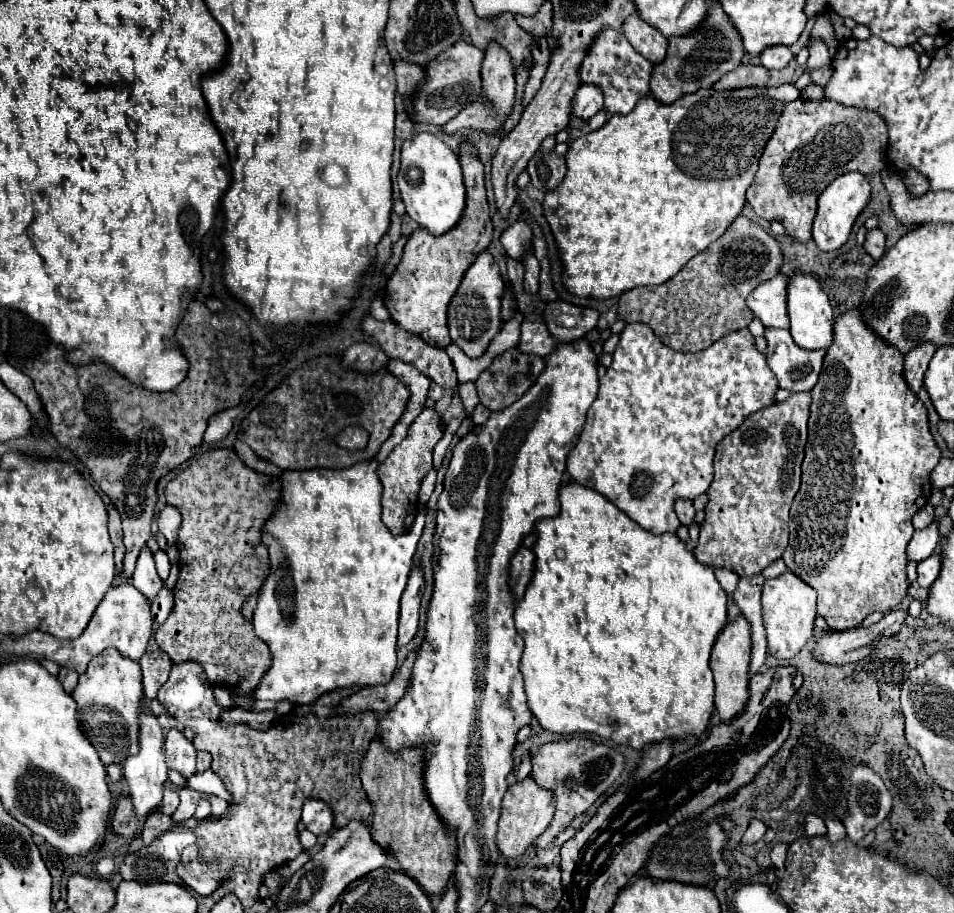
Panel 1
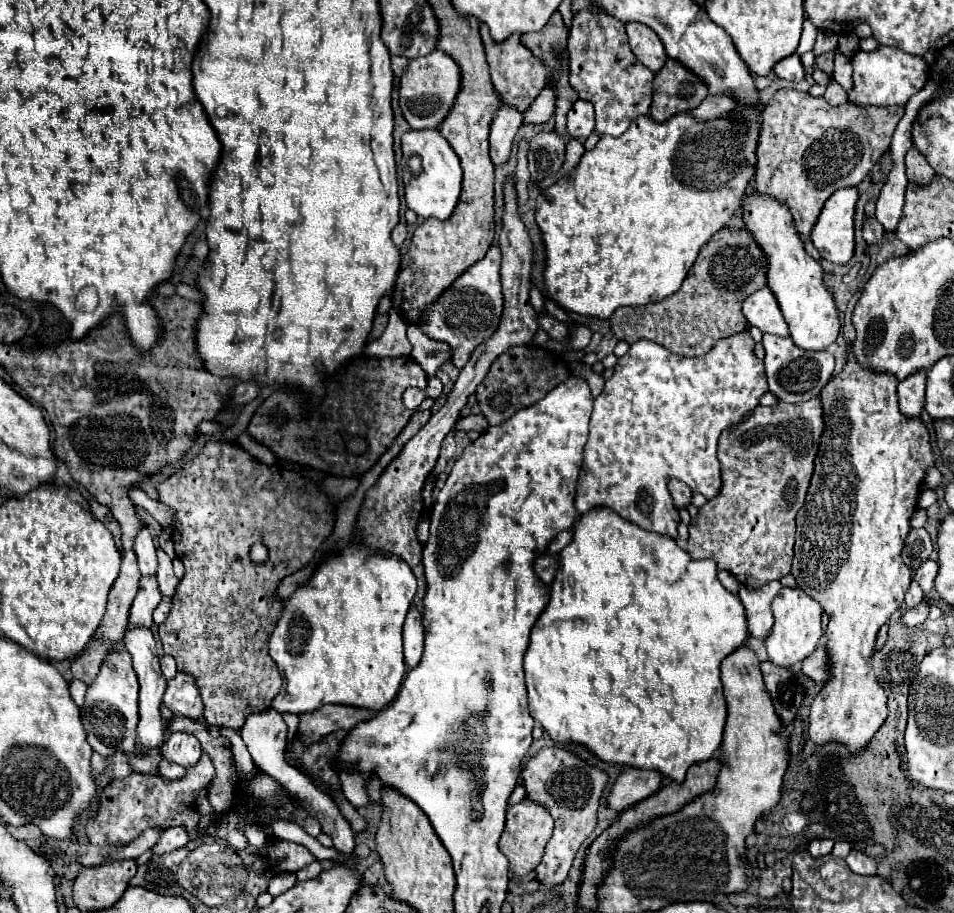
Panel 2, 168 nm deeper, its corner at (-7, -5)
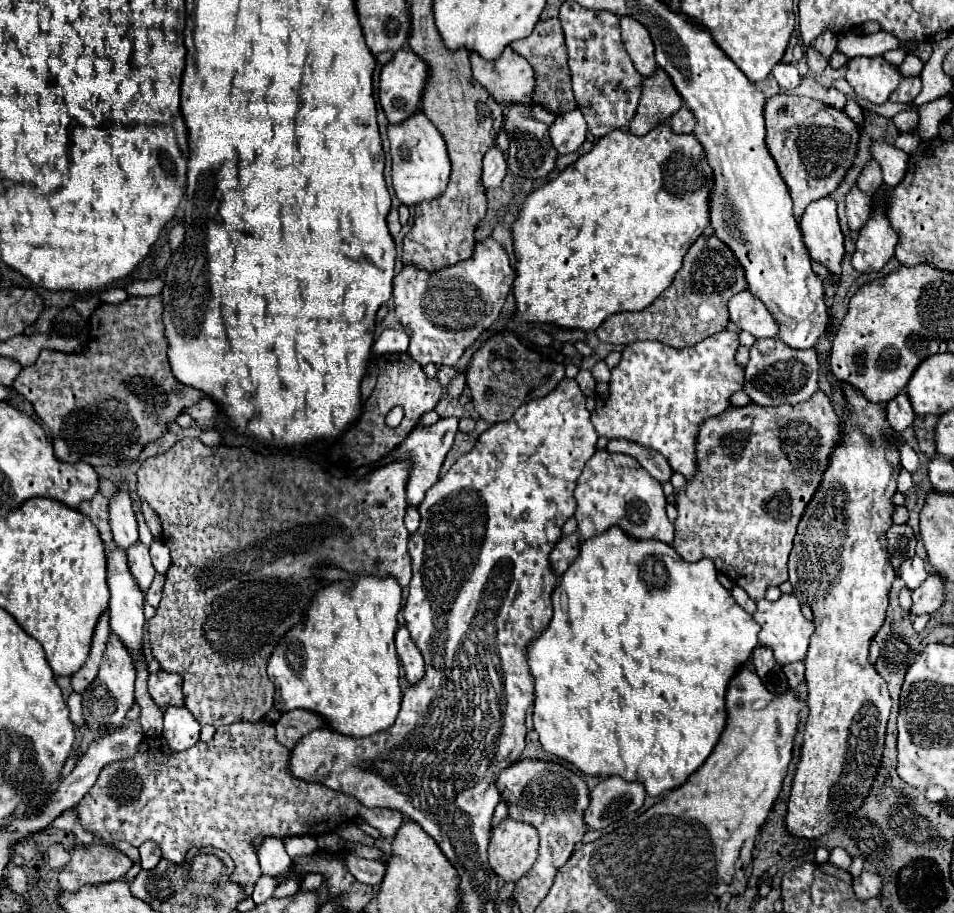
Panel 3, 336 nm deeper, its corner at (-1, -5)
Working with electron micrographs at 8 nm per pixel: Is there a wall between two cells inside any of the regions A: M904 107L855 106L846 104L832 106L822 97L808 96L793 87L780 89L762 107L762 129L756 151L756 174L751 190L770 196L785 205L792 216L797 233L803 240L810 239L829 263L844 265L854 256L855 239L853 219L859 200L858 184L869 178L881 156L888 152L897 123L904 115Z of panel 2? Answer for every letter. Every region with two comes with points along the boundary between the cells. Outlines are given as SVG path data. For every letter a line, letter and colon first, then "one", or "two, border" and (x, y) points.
A: two, border (856, 187), (846, 186), (838, 188), (824, 202), (808, 235), (809, 238)

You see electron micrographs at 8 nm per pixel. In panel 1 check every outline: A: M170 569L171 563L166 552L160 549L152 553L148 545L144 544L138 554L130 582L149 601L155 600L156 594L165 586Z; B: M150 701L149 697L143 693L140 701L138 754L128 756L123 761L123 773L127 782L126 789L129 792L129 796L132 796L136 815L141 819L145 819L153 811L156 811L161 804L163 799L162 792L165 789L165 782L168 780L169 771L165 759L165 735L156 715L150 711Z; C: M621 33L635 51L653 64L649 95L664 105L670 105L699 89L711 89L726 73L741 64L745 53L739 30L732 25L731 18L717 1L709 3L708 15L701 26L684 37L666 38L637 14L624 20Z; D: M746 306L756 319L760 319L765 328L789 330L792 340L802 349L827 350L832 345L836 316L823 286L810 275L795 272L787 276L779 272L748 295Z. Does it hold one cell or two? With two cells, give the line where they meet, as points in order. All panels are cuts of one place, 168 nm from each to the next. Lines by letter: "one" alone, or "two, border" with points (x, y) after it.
A: two, border (153, 553), (152, 556), (157, 575), (164, 582)
B: one
C: two, border (668, 38), (663, 59), (653, 64)
D: two, border (788, 276), (785, 288), (785, 307), (789, 329)

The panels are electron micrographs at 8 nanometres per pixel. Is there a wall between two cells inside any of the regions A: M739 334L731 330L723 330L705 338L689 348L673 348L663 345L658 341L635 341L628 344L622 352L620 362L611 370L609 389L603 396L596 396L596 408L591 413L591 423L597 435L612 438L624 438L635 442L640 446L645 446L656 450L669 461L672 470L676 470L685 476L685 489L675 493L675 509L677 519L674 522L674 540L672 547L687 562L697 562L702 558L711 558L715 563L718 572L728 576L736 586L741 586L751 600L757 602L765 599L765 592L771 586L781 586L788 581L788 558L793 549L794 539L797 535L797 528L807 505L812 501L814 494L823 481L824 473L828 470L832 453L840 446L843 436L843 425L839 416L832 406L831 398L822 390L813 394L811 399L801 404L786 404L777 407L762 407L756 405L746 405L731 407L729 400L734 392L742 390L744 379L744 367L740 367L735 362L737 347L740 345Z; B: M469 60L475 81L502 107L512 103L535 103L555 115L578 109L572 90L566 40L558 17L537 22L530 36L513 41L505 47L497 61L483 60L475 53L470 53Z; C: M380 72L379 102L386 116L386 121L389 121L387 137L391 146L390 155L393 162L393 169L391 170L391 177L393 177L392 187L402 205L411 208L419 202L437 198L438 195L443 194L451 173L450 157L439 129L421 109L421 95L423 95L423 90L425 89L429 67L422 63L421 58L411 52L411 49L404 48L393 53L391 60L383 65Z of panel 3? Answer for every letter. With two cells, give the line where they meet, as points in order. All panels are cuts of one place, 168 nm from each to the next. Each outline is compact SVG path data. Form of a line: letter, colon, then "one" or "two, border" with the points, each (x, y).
A: two, border (730, 407), (705, 418), (697, 427), (693, 455), (696, 467), (686, 479)
B: two, border (509, 47), (518, 53), (532, 68), (534, 78), (534, 86), (530, 95), (532, 102)
C: two, border (420, 109), (417, 109), (401, 121), (389, 124)

